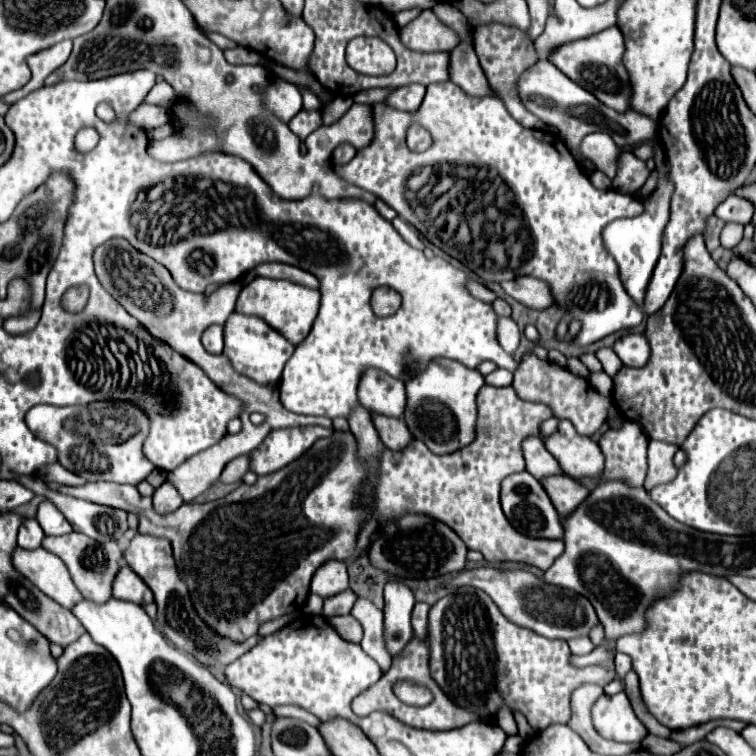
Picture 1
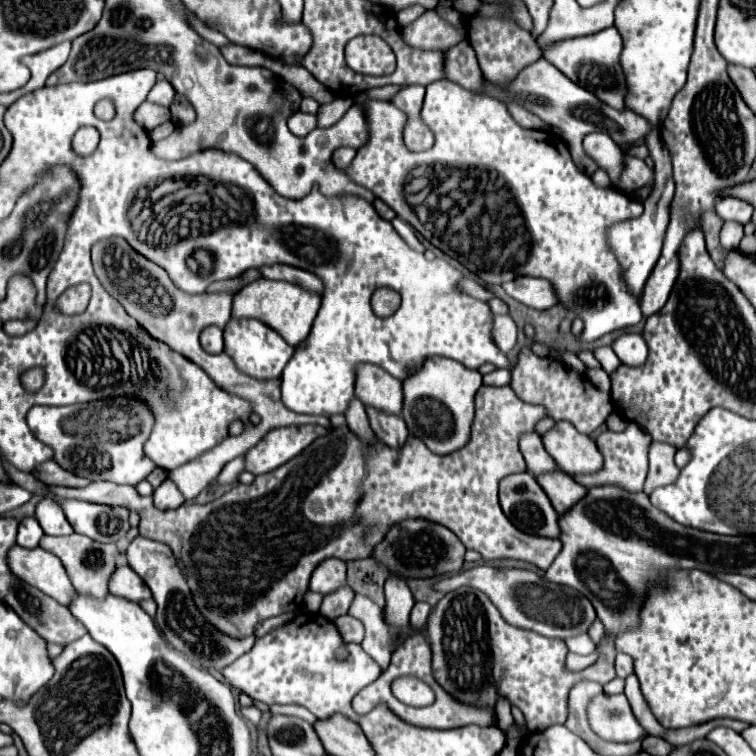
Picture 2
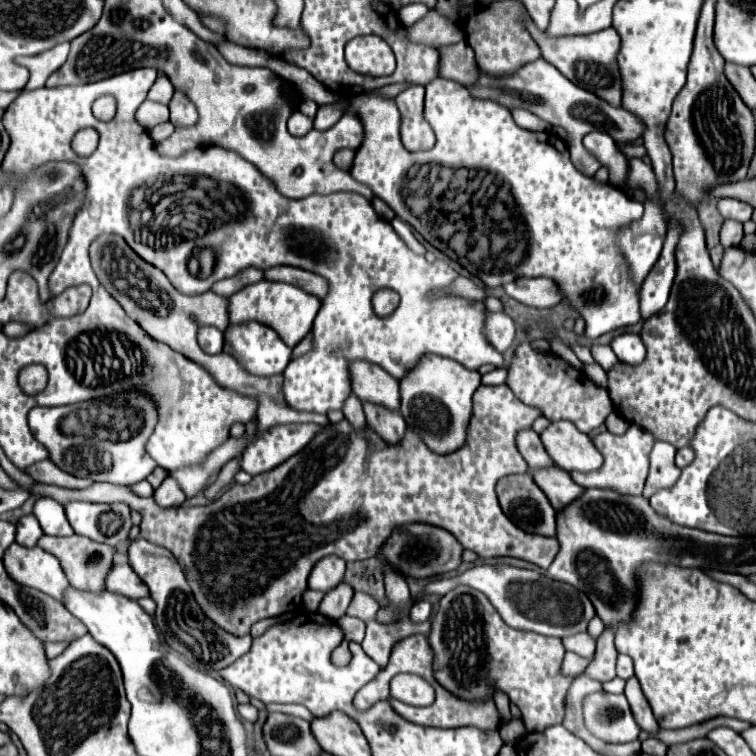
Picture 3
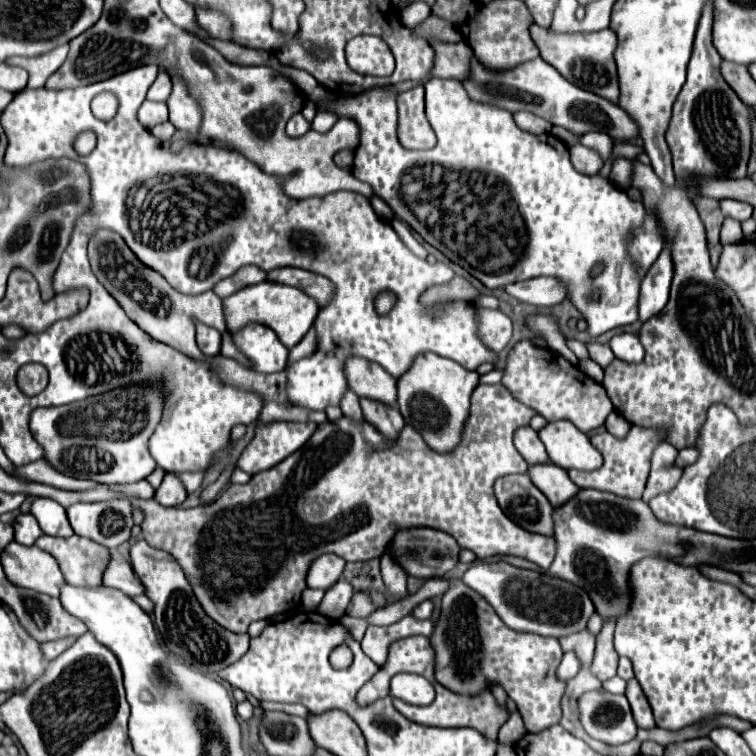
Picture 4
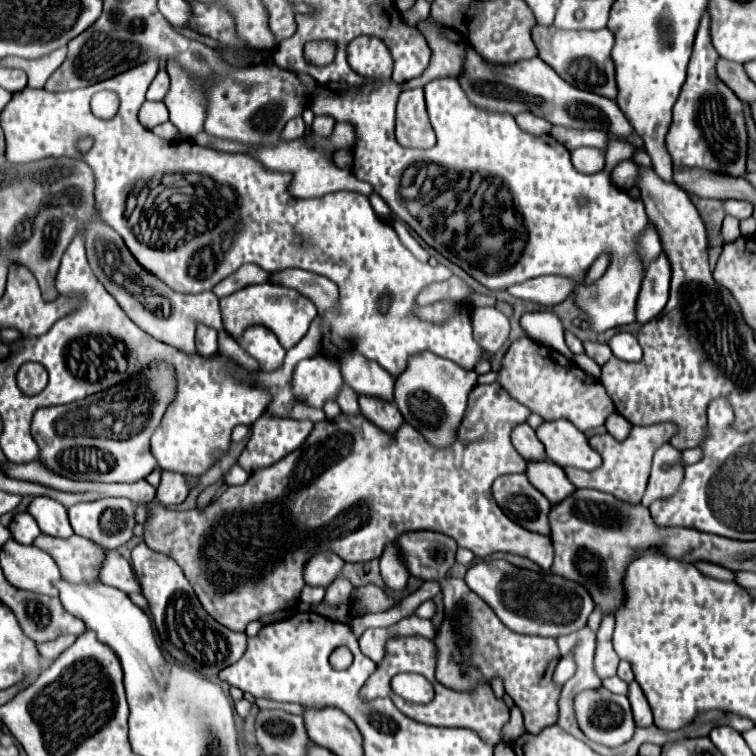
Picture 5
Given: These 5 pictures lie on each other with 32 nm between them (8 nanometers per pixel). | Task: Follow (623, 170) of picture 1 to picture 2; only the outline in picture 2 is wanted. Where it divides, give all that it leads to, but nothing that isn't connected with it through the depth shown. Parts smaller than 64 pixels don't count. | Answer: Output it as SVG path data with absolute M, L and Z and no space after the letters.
M624 154L624 170L614 186L622 192L634 192L644 184L648 184L652 178L654 178L654 172L646 166L644 160Z

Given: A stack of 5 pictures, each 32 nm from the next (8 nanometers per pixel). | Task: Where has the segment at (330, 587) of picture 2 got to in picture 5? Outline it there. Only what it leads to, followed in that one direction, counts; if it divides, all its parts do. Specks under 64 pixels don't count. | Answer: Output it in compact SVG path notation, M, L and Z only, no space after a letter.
M320 552L320 556L314 556L306 568L304 568L304 580L308 586L320 586L328 588L342 572L344 560L336 556L334 552Z

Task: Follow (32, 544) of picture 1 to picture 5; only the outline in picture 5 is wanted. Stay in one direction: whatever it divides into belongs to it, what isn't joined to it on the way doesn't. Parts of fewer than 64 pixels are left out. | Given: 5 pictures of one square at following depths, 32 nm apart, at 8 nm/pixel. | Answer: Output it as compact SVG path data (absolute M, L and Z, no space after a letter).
M28 512L16 514L10 528L12 528L12 538L20 544L32 544L42 534L36 520Z

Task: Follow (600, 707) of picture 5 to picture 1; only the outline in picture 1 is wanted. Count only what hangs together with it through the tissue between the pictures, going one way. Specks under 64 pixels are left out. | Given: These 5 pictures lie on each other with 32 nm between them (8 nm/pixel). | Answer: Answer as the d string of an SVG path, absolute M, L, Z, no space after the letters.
M618 692L614 696L602 694L592 708L592 722L608 740L640 744L648 736L648 730L638 720L626 692Z

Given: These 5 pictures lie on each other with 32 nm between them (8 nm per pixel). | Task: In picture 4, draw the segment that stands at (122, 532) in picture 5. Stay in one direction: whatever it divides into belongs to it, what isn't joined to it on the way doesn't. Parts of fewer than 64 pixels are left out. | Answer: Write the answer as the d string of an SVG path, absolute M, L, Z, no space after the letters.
M128 500L110 502L76 502L66 508L68 520L78 536L96 540L110 550L130 538L132 506Z

